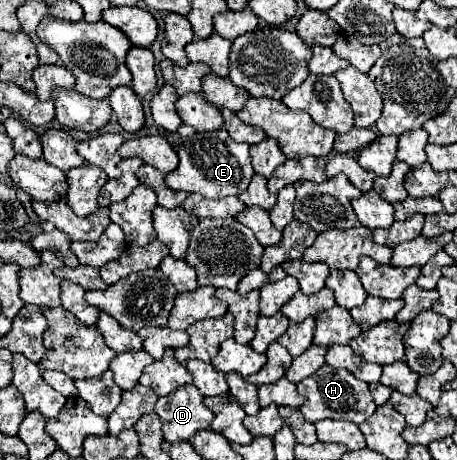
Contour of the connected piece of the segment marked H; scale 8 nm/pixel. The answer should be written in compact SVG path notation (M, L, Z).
M324 364L318 372L304 378L296 386L298 386L298 392L306 398L300 412L312 424L318 420L324 420L324 418L342 418L342 420L350 420L354 424L362 424L376 410L368 384L358 380L356 376L352 376L348 370L336 370L328 364Z

